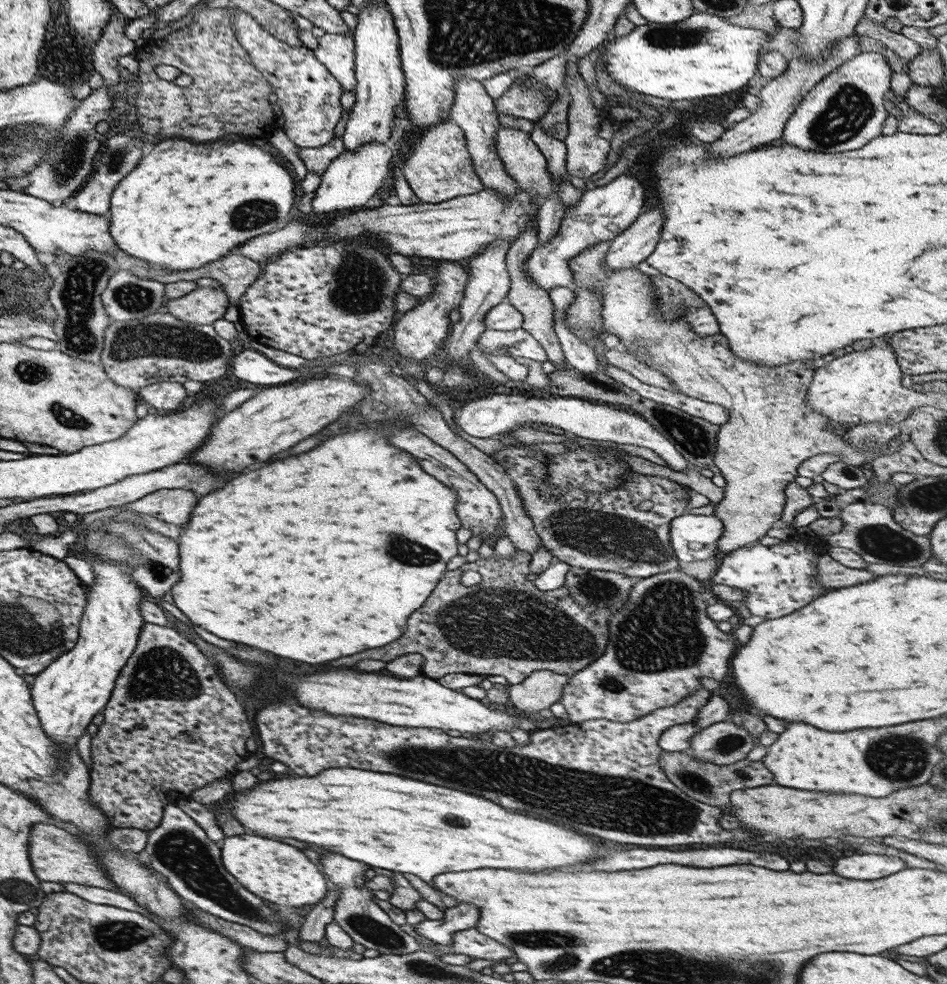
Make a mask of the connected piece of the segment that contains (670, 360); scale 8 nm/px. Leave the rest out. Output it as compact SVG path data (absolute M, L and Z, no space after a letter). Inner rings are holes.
M597 242L581 250L577 256L573 256L567 262L571 275L573 275L571 286L601 291L603 332L615 334L619 339L618 349L625 350L639 362L665 375L678 393L721 406L728 412L727 422L719 426L719 431L715 436L716 450L712 459L714 466L718 468L725 480L723 499L714 505L714 511L711 513L715 518L719 518L722 525L721 535L715 543L717 555L719 552L728 553L739 547L749 546L757 542L773 526L778 525L781 510L786 501L783 490L787 483L797 476L798 465L807 458L817 454L835 454L840 457L841 462L849 466L867 464L875 458L868 453L857 453L841 436L831 432L831 425L827 418L813 413L810 408L804 406L806 391L813 376L813 368L809 363L797 360L789 364L779 364L775 368L755 366L751 362L743 362L737 356L733 356L723 334L697 336L683 318L671 318L669 322L659 320L655 316L655 313L659 312L655 310L655 300L653 300L655 294L651 286L651 276L640 273L635 266L617 270L617 272L607 270L603 262L607 247L609 247L609 242ZM639 351L643 351L642 356L637 356Z

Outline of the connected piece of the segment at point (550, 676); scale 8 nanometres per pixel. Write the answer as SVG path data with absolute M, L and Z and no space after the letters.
M535 670L519 684L505 687L508 702L525 714L535 714L561 699L561 689L569 681L569 674L550 670Z

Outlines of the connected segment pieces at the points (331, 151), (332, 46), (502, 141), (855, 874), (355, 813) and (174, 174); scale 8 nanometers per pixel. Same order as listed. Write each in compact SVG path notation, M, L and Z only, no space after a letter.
M333 136L329 142L315 148L297 147L297 158L303 162L306 172L313 172L321 176L325 168L343 152L343 142L340 136Z
M351 31L349 35L325 33L316 38L318 47L313 50L315 58L339 82L342 90L349 92L355 86L354 79L354 41Z
M499 124L495 149L499 159L503 161L507 175L518 183L521 190L533 189L543 198L551 193L551 174L547 172L545 158L531 142L529 135Z
M861 853L837 860L833 866L833 874L847 880L877 880L903 868L903 862L895 856Z
M331 768L323 770L313 778L267 780L255 784L253 788L226 796L231 798L229 800L223 798L207 807L213 810L215 815L227 810L247 830L253 830L261 836L281 836L281 838L295 838L301 842L309 842L329 852L341 854L345 858L375 868L415 874L428 884L433 876L451 870L475 870L475 868L543 870L543 868L565 868L577 862L591 860L593 856L599 857L599 854L595 854L597 846L589 838L579 836L571 830L565 830L561 826L557 828L555 824L541 822L537 818L525 818L521 814L507 812L477 796L469 796L457 790L445 790L409 778L397 778L393 774Z
M167 138L151 148L149 154L117 184L109 199L109 236L115 246L149 267L181 272L201 268L207 262L229 255L245 240L281 230L293 206L293 180L269 152L241 142L191 144Z

